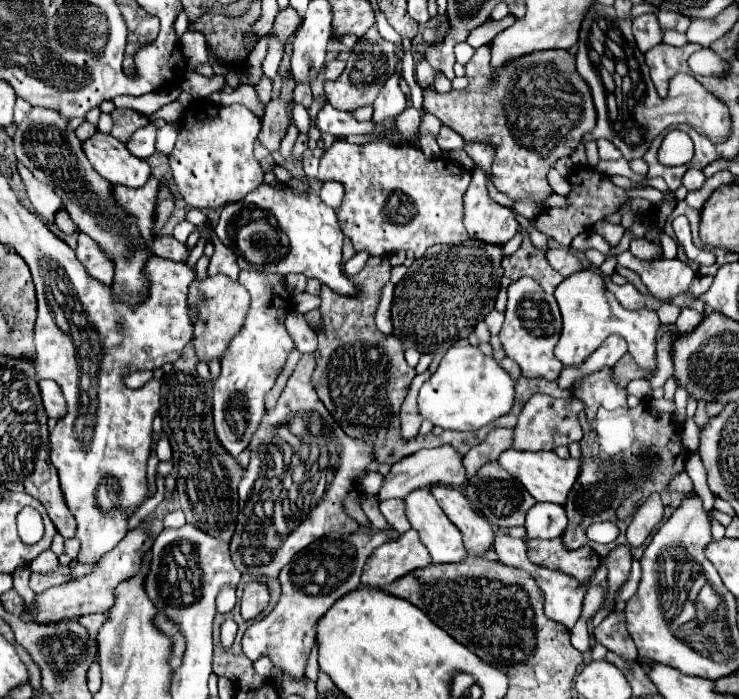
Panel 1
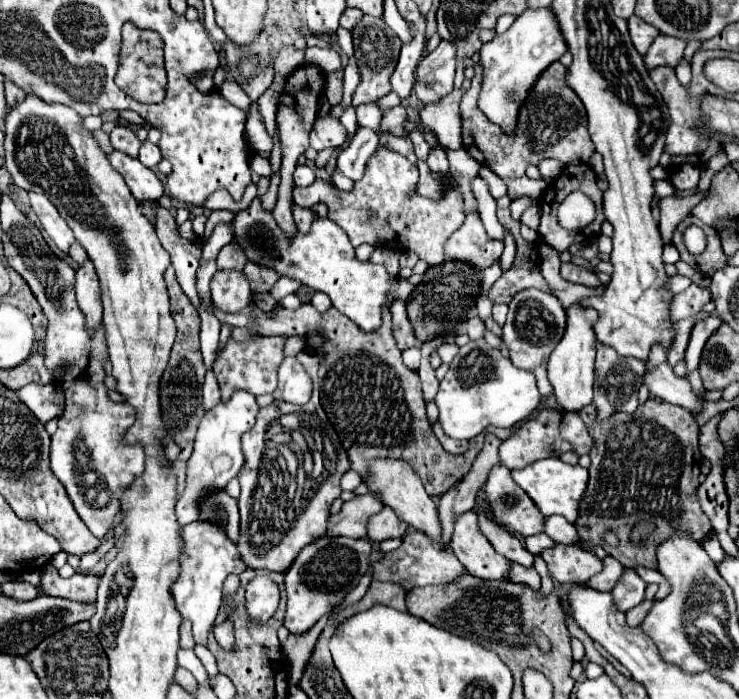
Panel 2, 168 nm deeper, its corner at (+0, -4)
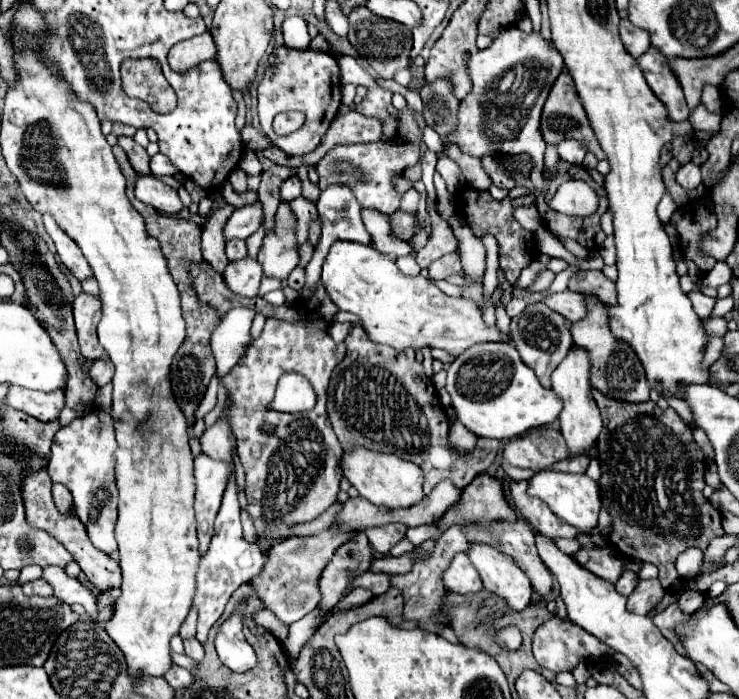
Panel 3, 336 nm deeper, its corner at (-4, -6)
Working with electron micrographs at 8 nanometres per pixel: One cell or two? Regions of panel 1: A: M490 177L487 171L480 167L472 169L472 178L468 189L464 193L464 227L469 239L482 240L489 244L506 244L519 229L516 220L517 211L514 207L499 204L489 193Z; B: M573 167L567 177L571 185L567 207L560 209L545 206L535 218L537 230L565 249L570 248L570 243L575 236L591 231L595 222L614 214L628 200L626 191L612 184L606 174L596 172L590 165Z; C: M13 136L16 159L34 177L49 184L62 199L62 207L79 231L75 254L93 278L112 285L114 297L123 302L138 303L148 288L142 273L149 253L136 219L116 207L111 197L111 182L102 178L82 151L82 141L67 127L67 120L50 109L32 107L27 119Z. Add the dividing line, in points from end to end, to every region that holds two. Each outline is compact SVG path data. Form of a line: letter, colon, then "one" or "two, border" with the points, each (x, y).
A: one
B: one
C: two, border (79, 232), (87, 233), (113, 261), (114, 272), (111, 284)

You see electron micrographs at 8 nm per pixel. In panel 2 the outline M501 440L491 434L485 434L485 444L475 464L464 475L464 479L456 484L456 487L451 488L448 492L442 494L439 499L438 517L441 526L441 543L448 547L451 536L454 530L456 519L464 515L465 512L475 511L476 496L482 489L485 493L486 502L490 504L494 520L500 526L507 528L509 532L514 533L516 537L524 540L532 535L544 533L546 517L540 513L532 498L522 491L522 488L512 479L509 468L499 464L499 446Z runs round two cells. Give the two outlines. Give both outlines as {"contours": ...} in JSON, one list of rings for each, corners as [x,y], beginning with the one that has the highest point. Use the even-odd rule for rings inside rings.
{"contours":[[[[485,434],[485,444],[475,464],[464,475],[464,479],[442,494],[439,499],[438,517],[441,526],[441,543],[448,547],[456,519],[465,512],[475,511],[476,496],[483,489],[490,469],[499,464],[499,446],[501,440],[491,434]]],[[[497,464],[490,469],[485,485],[483,485],[486,502],[490,504],[494,520],[500,526],[507,528],[516,537],[524,540],[532,535],[544,533],[546,517],[540,513],[532,498],[522,491],[522,488],[512,479],[509,468]]]]}

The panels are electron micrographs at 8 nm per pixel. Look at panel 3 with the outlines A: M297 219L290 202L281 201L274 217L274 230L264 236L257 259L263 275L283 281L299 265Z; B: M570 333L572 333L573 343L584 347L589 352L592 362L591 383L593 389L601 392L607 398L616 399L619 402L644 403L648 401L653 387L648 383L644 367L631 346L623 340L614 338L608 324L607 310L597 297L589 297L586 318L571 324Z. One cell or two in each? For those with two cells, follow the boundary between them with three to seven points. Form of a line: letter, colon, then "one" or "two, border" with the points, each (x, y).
A: one
B: one

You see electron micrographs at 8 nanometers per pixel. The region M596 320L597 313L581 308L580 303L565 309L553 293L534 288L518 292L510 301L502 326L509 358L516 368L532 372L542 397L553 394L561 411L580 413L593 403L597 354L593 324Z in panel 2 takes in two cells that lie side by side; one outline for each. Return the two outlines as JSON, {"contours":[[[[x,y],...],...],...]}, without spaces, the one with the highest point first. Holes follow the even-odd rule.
{"contours":[[[[529,288],[518,292],[510,301],[509,312],[504,322],[503,342],[508,346],[509,358],[516,368],[532,372],[542,397],[553,394],[547,377],[547,362],[550,354],[564,337],[567,326],[566,309],[551,292]]],[[[580,303],[566,309],[567,326],[564,337],[552,351],[547,362],[547,377],[553,389],[553,396],[559,409],[564,412],[580,413],[593,403],[595,383],[596,333],[593,324],[597,313],[589,308],[581,308]]]]}

